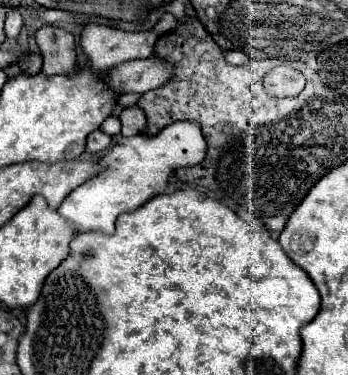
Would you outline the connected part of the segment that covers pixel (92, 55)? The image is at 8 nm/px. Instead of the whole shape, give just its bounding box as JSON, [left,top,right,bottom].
[80,23,158,71]

